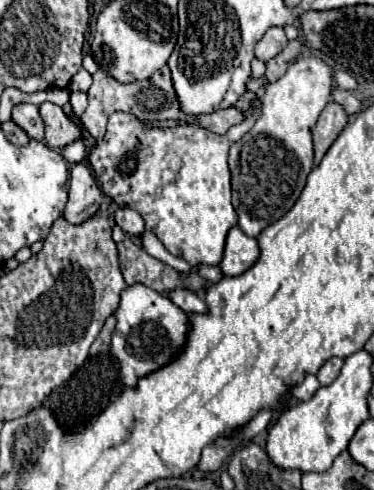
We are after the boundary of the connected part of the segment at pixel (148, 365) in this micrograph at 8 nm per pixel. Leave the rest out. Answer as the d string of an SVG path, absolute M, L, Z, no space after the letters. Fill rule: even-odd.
M131 285L127 287L123 293L121 293L121 303L115 311L115 317L117 317L117 329L113 333L113 339L111 339L111 355L119 361L119 367L121 367L121 385L131 389L135 387L135 383L139 379L143 379L143 375L151 375L155 373L159 367L165 367L167 363L175 361L179 357L179 353L183 351L185 343L187 343L187 335L191 333L191 323L189 323L189 317L179 311L179 307L175 307L169 297L165 295L159 295L157 291L145 287L145 285Z

